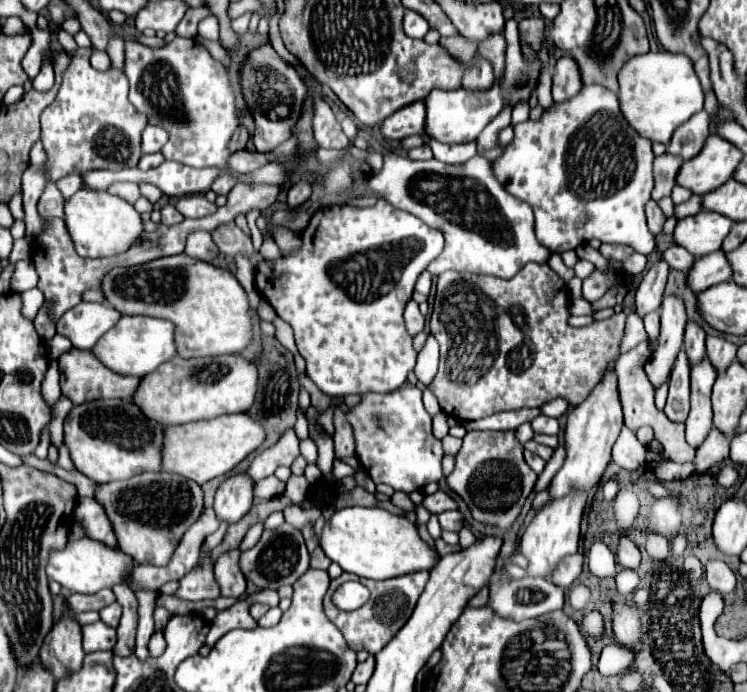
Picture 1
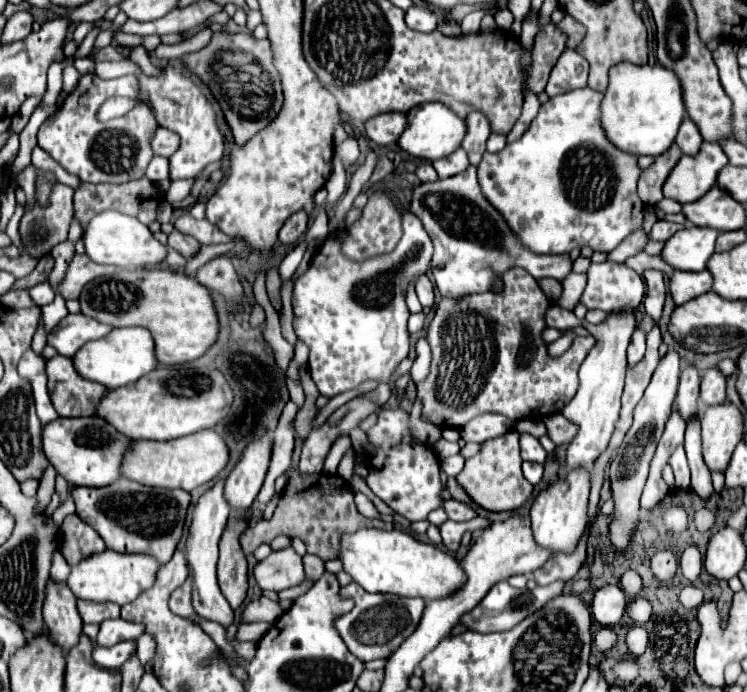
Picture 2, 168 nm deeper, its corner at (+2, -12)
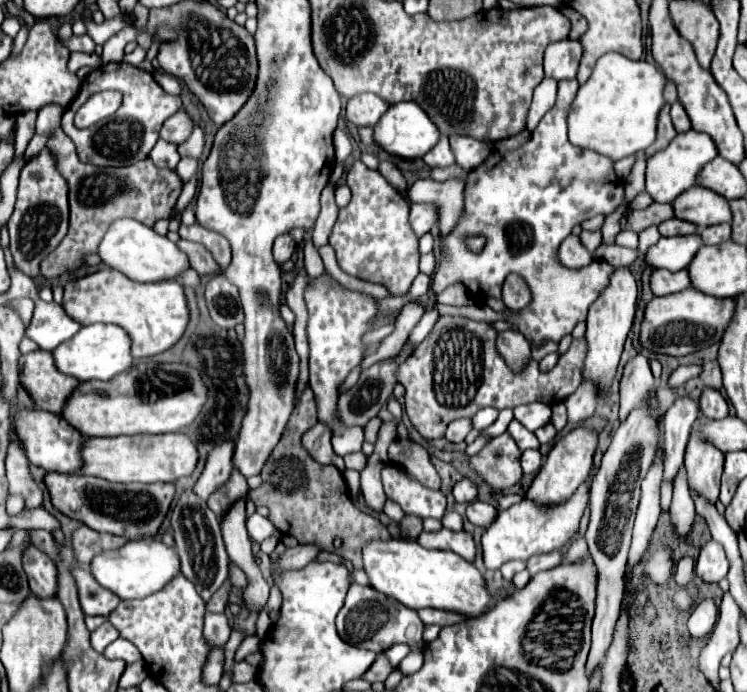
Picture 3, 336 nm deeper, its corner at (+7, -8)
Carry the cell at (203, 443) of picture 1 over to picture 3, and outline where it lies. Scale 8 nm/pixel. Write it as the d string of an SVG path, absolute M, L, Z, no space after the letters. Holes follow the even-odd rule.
M184 432L176 434L136 434L116 438L90 438L84 452L84 474L104 478L108 482L176 482L194 472L198 464L198 446Z

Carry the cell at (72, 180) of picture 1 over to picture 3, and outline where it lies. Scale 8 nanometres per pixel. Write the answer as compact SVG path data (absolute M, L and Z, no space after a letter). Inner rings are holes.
M44 148L36 158L24 164L20 172L18 198L14 206L14 214L8 222L10 230L10 250L14 256L14 264L30 278L38 276L38 264L62 242L68 230L68 186L62 180L56 164Z

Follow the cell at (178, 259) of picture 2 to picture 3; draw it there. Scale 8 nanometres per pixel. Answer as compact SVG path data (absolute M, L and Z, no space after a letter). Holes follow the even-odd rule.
M189 268L180 275L180 281L184 287L195 288L200 285L200 277L197 272Z

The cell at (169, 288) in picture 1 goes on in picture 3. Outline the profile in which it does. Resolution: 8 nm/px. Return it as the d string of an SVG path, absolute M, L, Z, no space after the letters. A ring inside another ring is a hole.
M102 268L94 274L88 274L76 282L64 286L64 310L76 322L88 324L116 324L122 326L134 346L134 358L148 358L170 350L186 332L190 322L190 308L186 302L184 286L178 280L160 280L160 282L134 282L126 274L114 268Z

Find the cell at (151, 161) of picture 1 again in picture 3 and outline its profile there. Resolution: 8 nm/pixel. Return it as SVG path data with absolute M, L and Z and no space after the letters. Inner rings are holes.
M158 140L158 144L150 152L150 160L154 160L154 164L158 168L170 168L170 170L174 170L176 164L178 164L178 160L180 160L176 144L168 144L164 140Z

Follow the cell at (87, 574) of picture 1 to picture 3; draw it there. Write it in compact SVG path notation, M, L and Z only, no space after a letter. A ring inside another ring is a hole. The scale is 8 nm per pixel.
M132 540L116 550L94 556L90 562L90 574L100 586L114 592L122 600L144 598L152 592L158 592L170 578L180 574L180 560L176 550L160 540Z

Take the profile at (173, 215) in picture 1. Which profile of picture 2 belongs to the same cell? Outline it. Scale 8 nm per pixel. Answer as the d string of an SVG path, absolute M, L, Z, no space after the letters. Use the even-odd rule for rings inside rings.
M173 230L173 232L169 234L167 246L173 248L173 250L177 250L185 260L195 258L195 256L199 254L199 248L201 248L201 244L199 244L195 238L185 236L185 234L181 234L179 230Z

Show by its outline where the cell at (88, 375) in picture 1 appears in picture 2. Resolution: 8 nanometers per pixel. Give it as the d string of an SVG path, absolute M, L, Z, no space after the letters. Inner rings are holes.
M53 356L47 360L47 388L59 416L93 416L95 406L107 392L105 386L85 380L73 368L71 358Z

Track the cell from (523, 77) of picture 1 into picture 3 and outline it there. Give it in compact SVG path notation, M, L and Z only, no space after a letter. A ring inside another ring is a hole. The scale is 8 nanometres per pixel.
M398 102L388 108L388 112L382 116L382 120L374 128L374 142L378 142L380 148L384 148L388 154L400 156L400 158L422 158L430 148L434 148L440 140L438 126L418 108L414 102Z

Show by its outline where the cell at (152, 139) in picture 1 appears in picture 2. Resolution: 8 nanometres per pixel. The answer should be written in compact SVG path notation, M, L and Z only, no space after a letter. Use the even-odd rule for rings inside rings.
M159 128L151 140L151 148L155 156L171 156L171 152L175 152L179 148L179 136L173 130L167 128Z

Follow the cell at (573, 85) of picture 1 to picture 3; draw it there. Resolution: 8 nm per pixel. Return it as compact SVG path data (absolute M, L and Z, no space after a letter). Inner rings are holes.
M566 38L562 42L550 44L544 54L544 76L554 80L576 78L580 56L582 56L582 46L578 40Z

